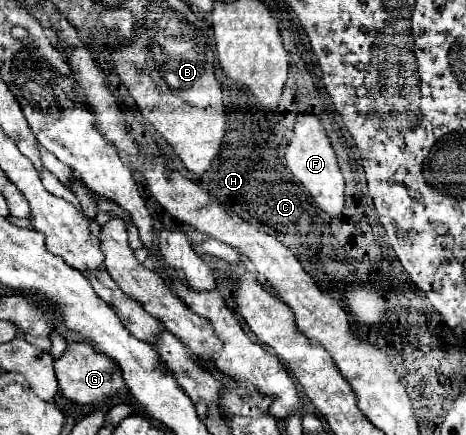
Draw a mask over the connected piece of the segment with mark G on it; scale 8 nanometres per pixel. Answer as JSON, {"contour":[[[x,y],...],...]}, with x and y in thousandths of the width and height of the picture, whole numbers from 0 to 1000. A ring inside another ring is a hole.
{"contour":[[[150,789],[129,825],[116,830],[120,871],[133,894],[133,908],[159,922],[172,936],[210,931],[210,926],[249,926],[275,917],[275,890],[262,871],[262,853],[245,825],[206,807],[193,789]]]}

